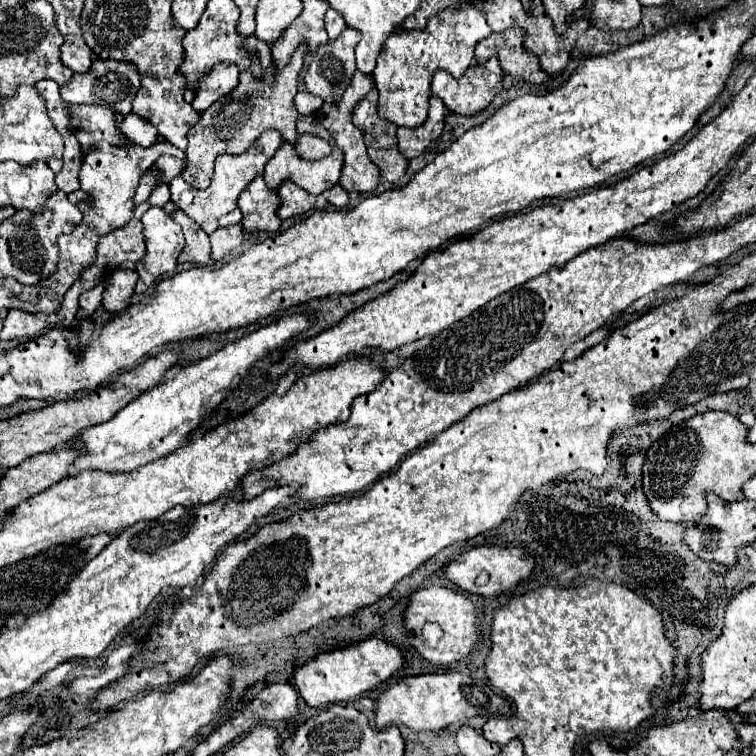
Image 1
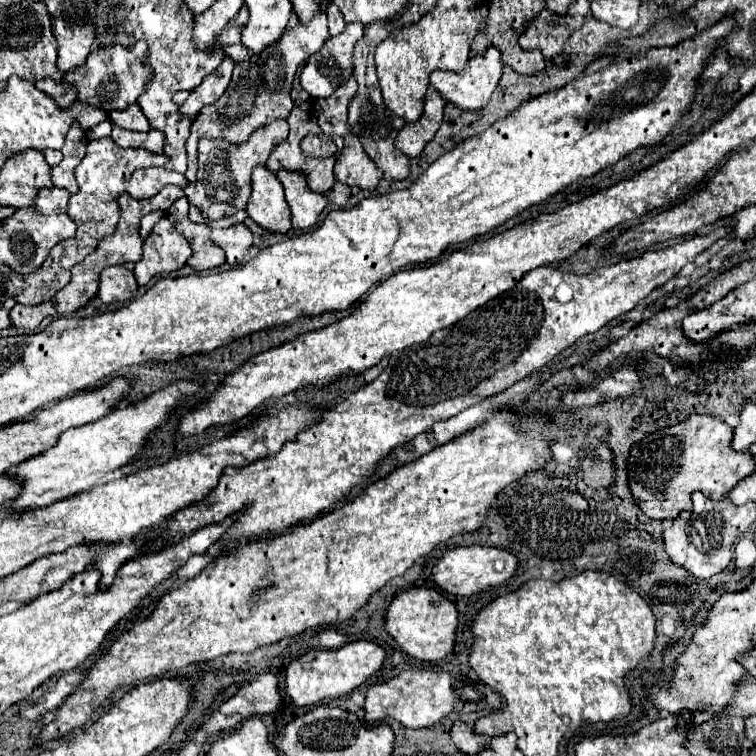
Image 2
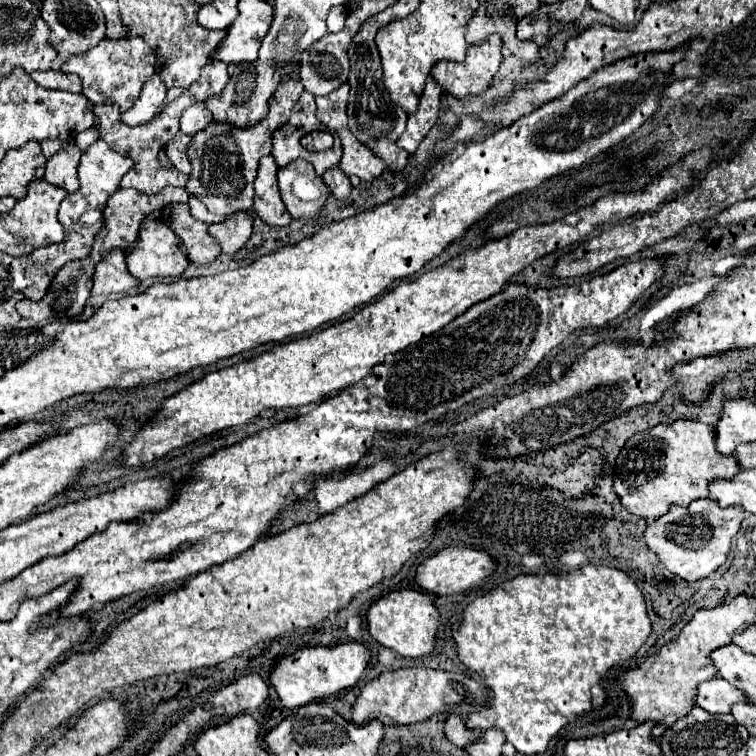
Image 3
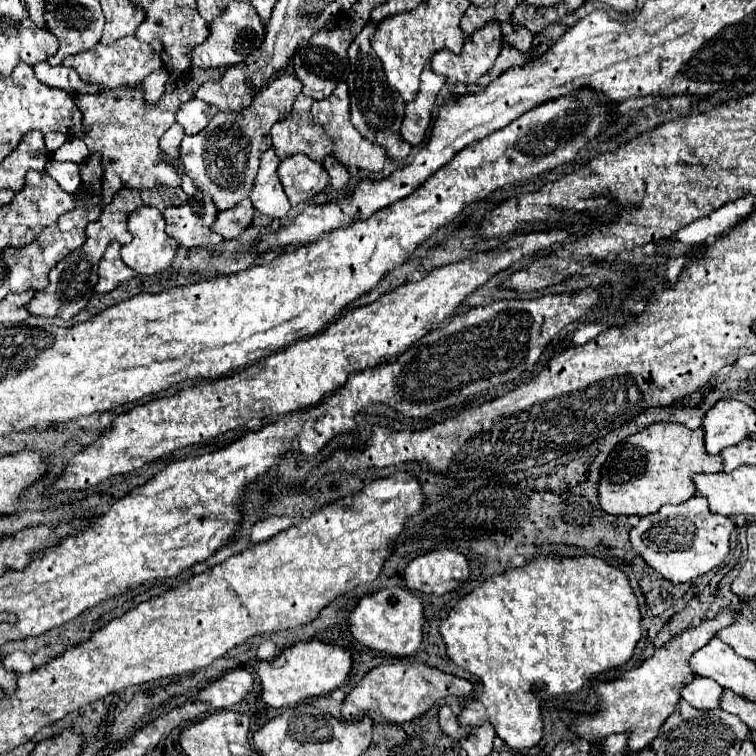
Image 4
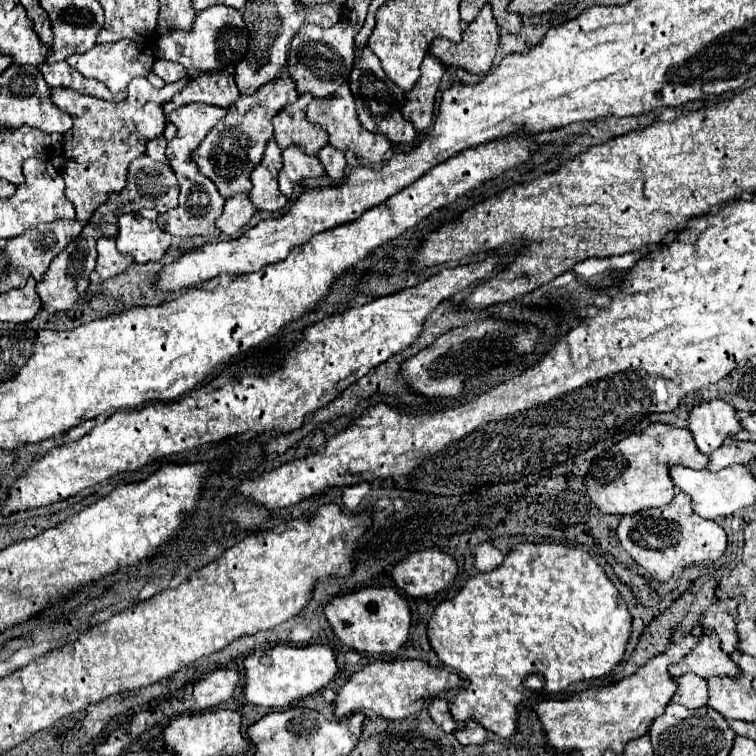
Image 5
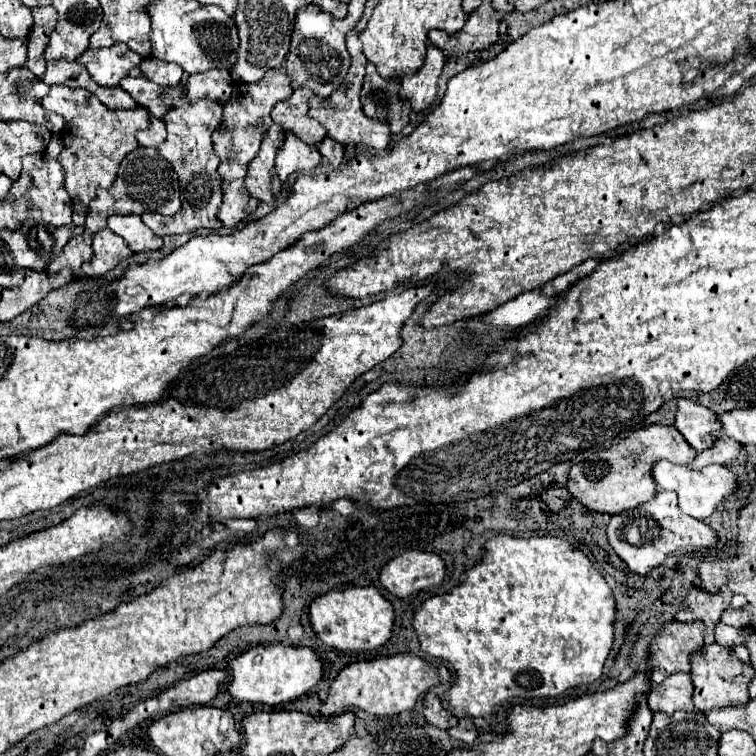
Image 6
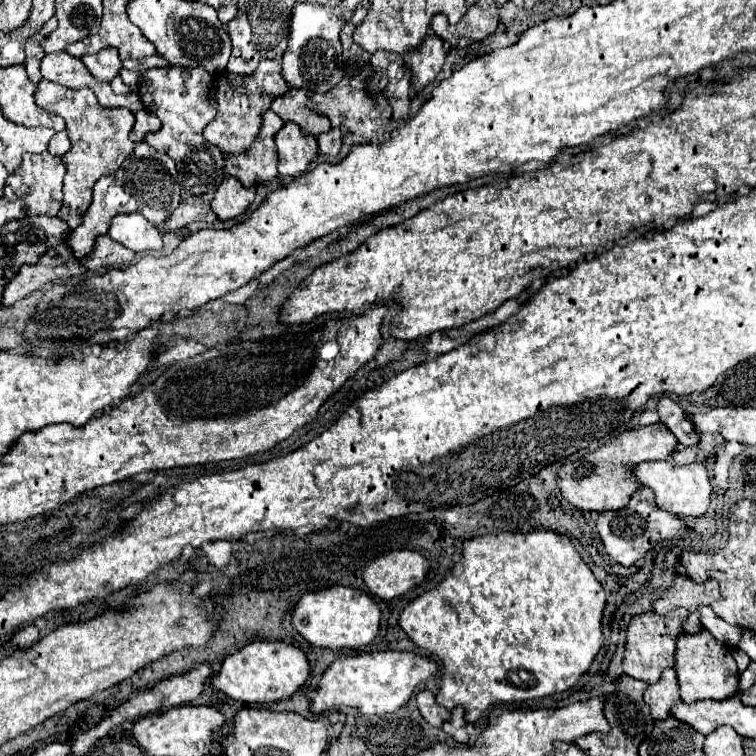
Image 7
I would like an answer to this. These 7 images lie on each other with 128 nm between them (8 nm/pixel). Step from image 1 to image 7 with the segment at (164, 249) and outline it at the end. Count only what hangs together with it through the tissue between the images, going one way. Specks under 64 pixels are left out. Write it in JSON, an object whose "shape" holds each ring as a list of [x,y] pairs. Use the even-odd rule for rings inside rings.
{"shape":[[[118,214],[112,218],[108,236],[132,252],[156,252],[162,248],[162,234],[140,214]]]}

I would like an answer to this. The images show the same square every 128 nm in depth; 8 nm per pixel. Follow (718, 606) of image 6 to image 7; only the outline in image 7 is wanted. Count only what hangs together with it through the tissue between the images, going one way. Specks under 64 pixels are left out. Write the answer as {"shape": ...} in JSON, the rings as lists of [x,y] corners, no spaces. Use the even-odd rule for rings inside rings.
{"shape":[[[676,576],[674,584],[668,588],[666,594],[662,594],[658,600],[652,602],[652,610],[656,614],[666,614],[670,608],[684,606],[688,608],[688,618],[684,620],[684,630],[686,632],[696,632],[702,628],[700,618],[698,618],[698,606],[710,606],[720,598],[720,588],[717,581],[711,579],[701,585],[694,584],[686,576]]]}

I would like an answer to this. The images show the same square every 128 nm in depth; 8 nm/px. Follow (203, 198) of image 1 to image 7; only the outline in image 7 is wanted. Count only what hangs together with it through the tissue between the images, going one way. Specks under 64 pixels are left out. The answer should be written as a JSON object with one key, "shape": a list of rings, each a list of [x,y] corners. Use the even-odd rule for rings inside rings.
{"shape":[[[260,60],[256,72],[252,76],[232,76],[232,72],[220,72],[218,74],[218,90],[216,90],[216,102],[218,102],[218,114],[216,118],[204,128],[204,138],[218,146],[222,154],[242,154],[250,148],[250,144],[256,140],[260,124],[262,124],[262,112],[270,108],[272,100],[288,90],[286,80],[282,78],[282,68],[278,60]]]}

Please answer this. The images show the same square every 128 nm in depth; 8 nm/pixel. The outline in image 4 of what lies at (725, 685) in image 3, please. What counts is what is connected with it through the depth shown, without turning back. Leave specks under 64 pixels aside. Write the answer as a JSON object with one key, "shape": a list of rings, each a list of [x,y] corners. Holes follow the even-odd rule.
{"shape":[[[698,676],[690,684],[686,684],[686,688],[684,688],[684,692],[680,696],[692,708],[698,708],[698,710],[714,710],[714,708],[720,706],[718,704],[720,702],[720,694],[722,694],[720,684],[716,684],[714,680],[708,680],[708,678],[700,678]]]}

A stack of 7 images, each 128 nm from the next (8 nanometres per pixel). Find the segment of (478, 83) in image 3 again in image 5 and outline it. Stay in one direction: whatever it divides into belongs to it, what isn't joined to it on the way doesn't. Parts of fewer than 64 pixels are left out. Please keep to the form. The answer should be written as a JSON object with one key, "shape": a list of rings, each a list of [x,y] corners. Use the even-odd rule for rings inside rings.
{"shape":[[[484,6],[480,16],[462,32],[462,42],[452,44],[450,40],[438,38],[430,44],[434,54],[444,66],[460,66],[472,74],[486,74],[492,66],[498,44],[498,24],[492,16],[492,8]]]}

